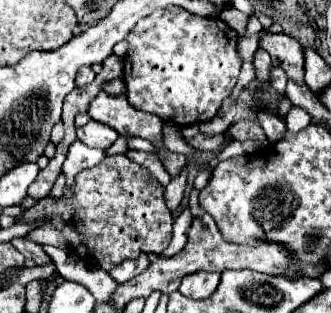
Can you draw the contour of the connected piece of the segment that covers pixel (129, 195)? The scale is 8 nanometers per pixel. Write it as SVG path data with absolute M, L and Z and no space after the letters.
M124 154L106 156L94 168L82 170L76 176L72 192L70 198L42 198L34 208L26 210L18 222L52 216L52 226L64 232L70 252L104 270L128 258L138 258L144 250L146 254L160 254L168 246L172 238L172 212L164 202L164 186L146 168L128 160Z

